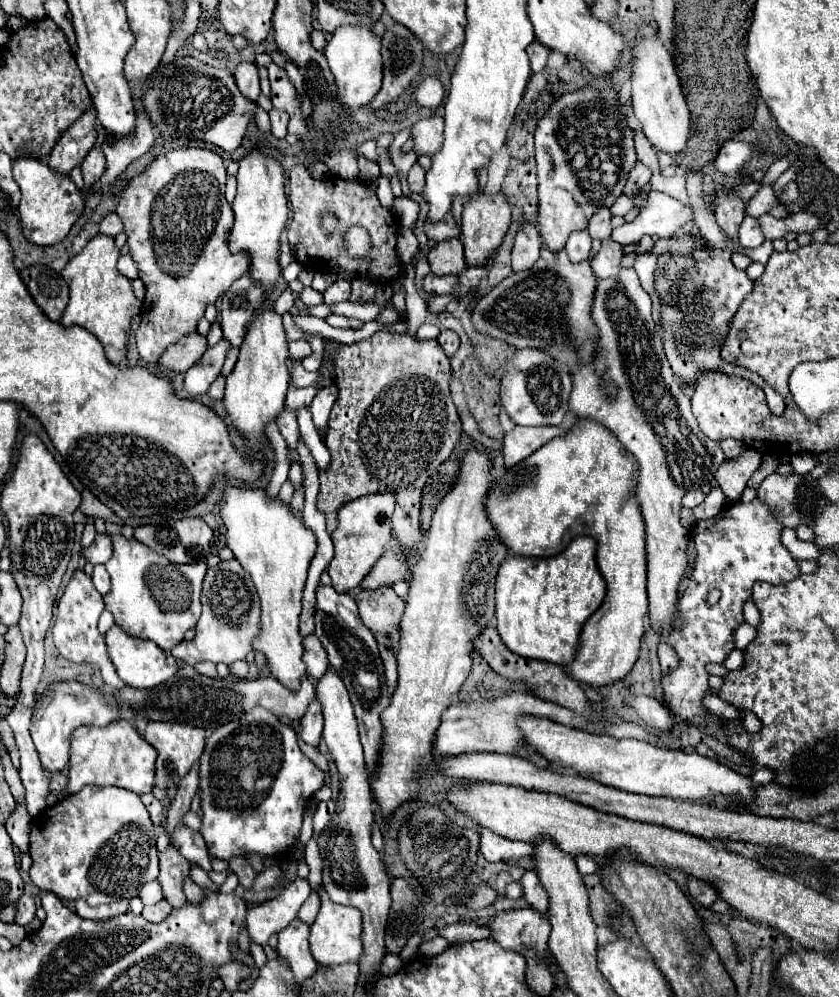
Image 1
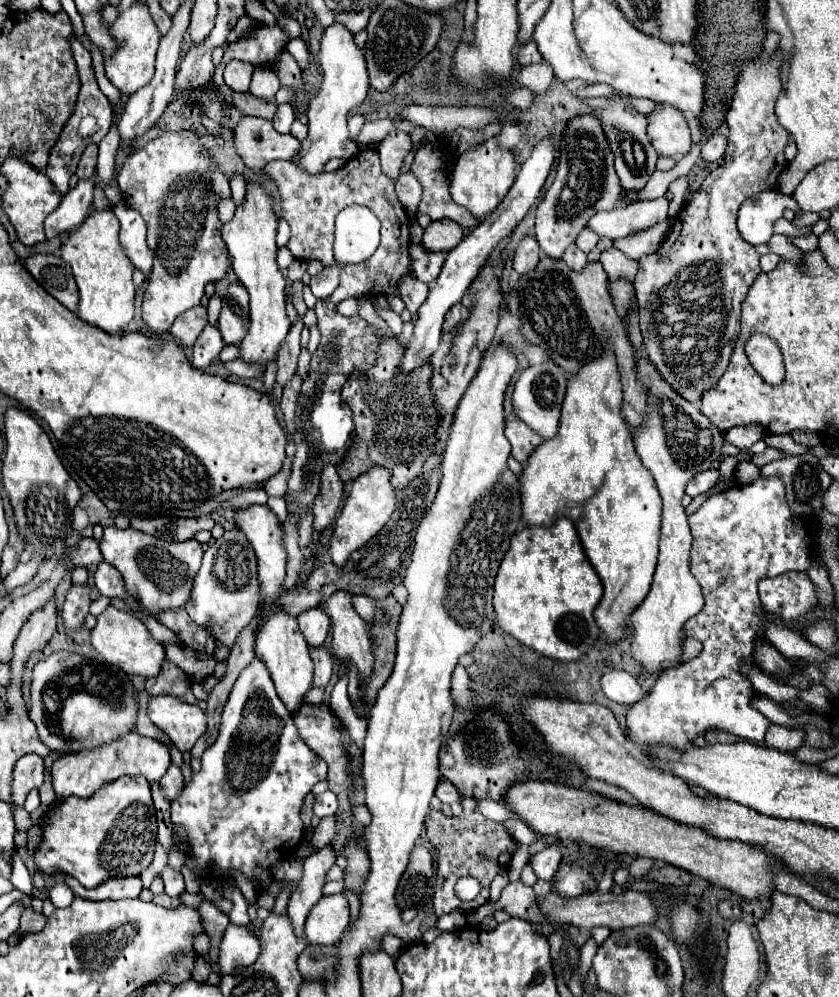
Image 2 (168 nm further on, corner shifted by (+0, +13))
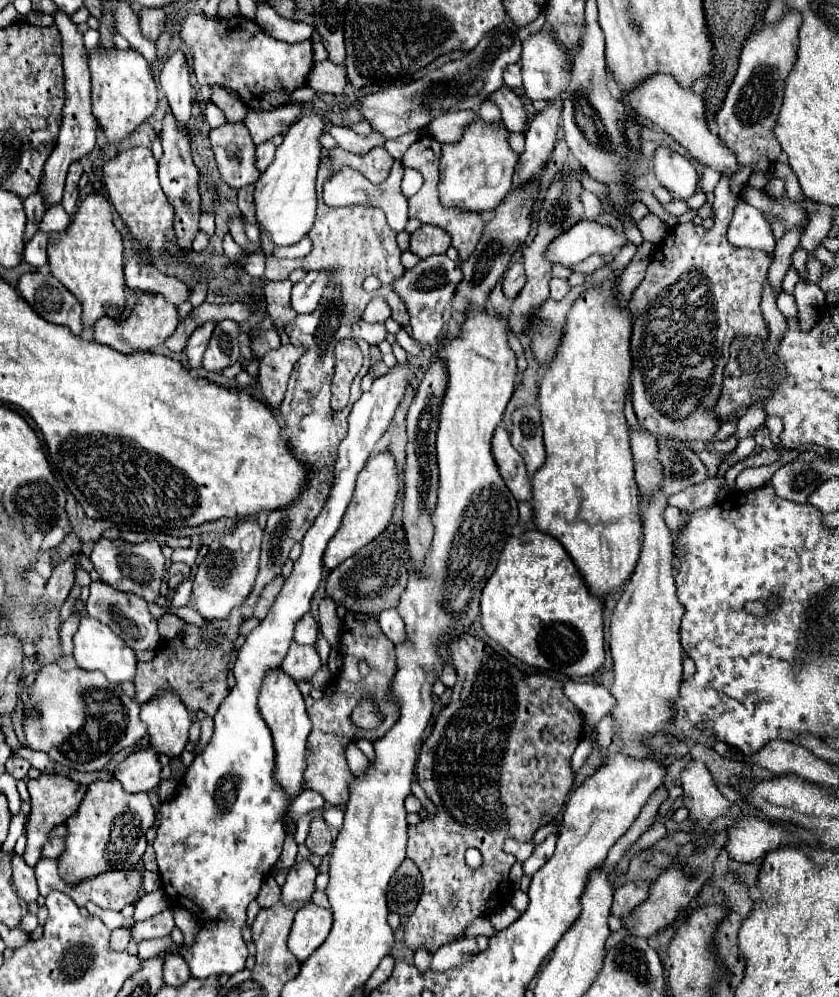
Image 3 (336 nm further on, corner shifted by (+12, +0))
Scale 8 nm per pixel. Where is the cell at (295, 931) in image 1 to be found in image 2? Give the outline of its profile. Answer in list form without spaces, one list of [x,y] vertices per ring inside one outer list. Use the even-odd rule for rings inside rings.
[[[331,846],[319,850],[317,854],[311,854],[309,858],[305,858],[305,872],[303,878],[299,880],[299,888],[297,892],[291,894],[289,898],[289,906],[287,906],[287,916],[293,924],[293,930],[297,934],[297,938],[303,938],[305,930],[305,920],[309,916],[309,910],[313,904],[317,904],[317,900],[323,896],[321,888],[325,884],[325,874],[327,870],[335,864],[335,854],[331,850]]]

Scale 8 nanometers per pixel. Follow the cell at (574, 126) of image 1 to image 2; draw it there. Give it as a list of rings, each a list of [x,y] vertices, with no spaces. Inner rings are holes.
[[[579,114],[565,126],[555,180],[547,188],[535,214],[537,242],[551,258],[561,258],[567,244],[577,240],[577,234],[585,228],[589,218],[601,210],[615,208],[617,198],[621,196],[619,178],[613,166],[615,156],[599,122],[601,120],[595,114]]]

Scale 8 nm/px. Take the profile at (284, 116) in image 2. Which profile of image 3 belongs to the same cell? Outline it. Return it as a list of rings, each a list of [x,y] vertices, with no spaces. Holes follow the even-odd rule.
[[[265,141],[265,143],[257,145],[257,151],[255,151],[255,165],[257,165],[257,169],[259,169],[261,173],[271,165],[273,159],[275,159],[275,145],[273,145],[271,141]]]

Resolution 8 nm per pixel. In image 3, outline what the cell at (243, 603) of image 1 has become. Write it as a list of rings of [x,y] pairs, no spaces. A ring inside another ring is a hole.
[[[243,521],[233,533],[221,535],[209,545],[209,553],[197,567],[193,595],[195,595],[195,611],[201,613],[203,619],[227,619],[229,611],[245,601],[245,597],[253,589],[253,581],[259,569],[259,549],[261,549],[263,529],[257,521]]]

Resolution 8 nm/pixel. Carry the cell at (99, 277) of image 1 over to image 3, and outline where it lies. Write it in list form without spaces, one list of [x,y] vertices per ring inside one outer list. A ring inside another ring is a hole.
[[[87,195],[77,213],[71,217],[69,227],[63,233],[53,233],[47,245],[49,269],[83,305],[83,325],[91,327],[95,321],[105,317],[105,303],[125,303],[123,283],[123,237],[113,225],[111,203],[99,195]]]

